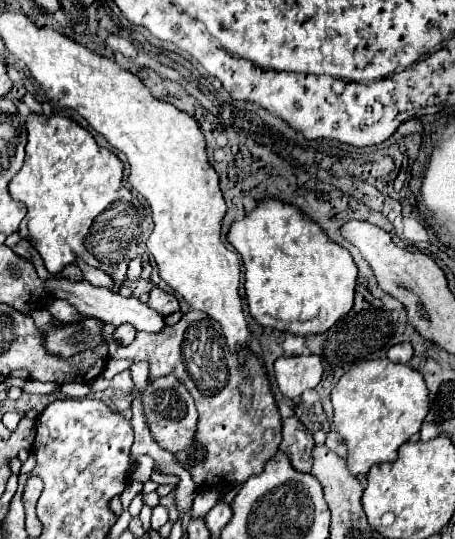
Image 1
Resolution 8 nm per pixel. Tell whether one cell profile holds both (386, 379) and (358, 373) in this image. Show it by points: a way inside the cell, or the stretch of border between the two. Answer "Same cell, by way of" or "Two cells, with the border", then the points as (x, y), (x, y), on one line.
Same cell, by way of (368, 389)

